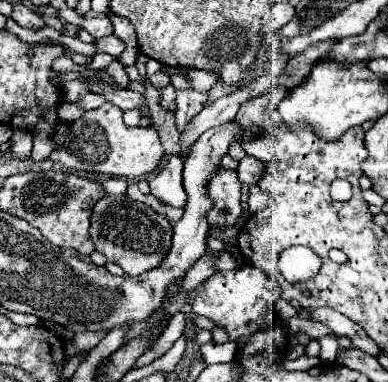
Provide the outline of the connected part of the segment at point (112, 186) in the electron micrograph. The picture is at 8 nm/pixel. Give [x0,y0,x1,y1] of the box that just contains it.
[99,178,127,195]

